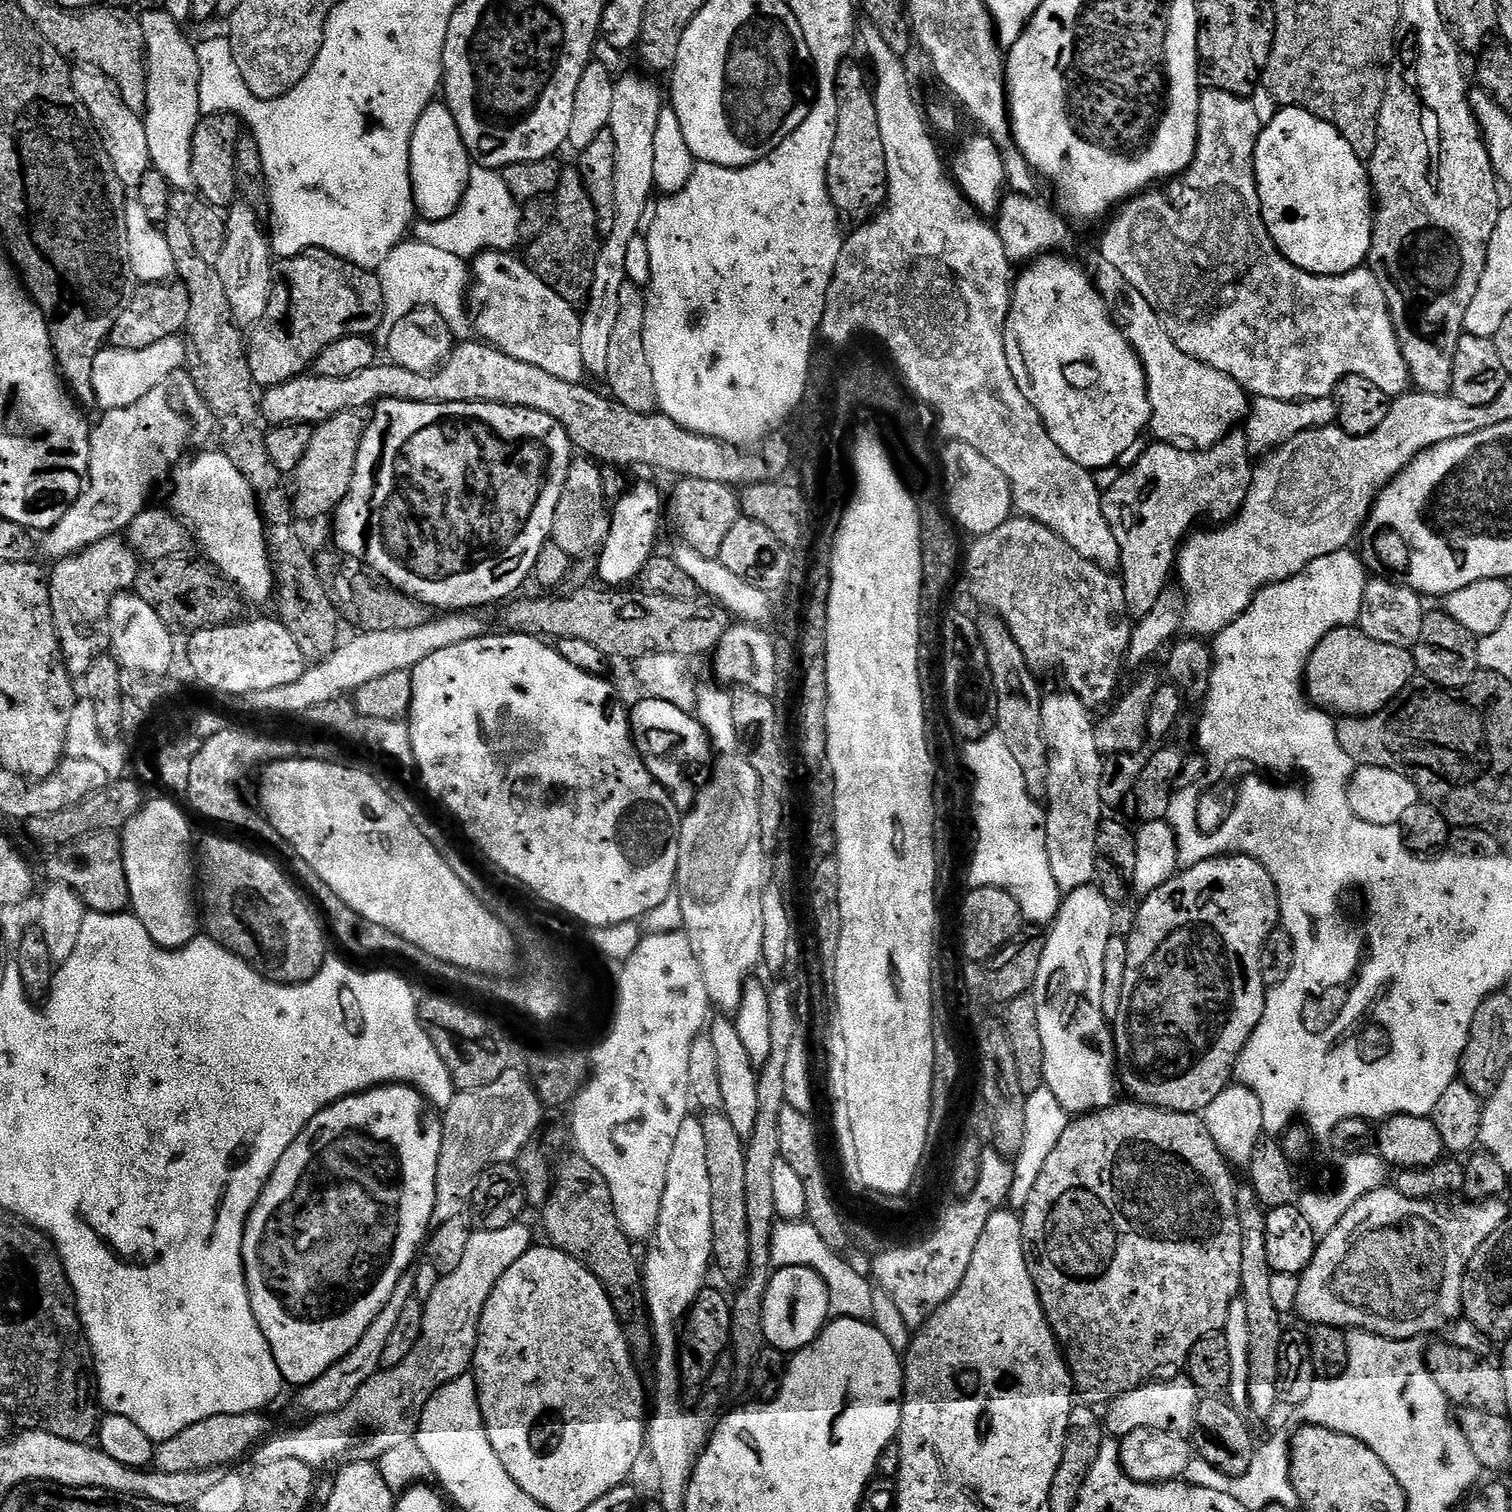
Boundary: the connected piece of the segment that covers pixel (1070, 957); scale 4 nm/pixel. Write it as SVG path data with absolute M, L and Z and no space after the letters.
M1089 886L1079 888L1067 893L1059 901L1056 919L1052 921L1046 932L1044 949L1042 950L1042 966L1038 966L1038 978L1034 989L1034 999L1038 1010L1038 1031L1042 1033L1042 1050L1044 1051L1044 1087L1049 1088L1058 1102L1069 1114L1091 1114L1100 1111L1101 1108L1110 1108L1117 1103L1118 1096L1118 1073L1116 1071L1116 1043L1112 1037L1112 1024L1109 1017L1102 1010L1102 961L1106 959L1106 942L1114 935L1112 928L1112 912L1114 905L1100 893L1099 887Z

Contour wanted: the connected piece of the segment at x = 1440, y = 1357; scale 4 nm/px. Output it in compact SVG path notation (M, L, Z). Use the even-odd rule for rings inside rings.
M1463 1343L1428 1344L1424 1360L1428 1363L1430 1374L1434 1374L1434 1382L1442 1386L1442 1394L1460 1408L1486 1410L1486 1414L1505 1415L1510 1405L1507 1402L1504 1370L1499 1363L1491 1364L1479 1356L1479 1351L1464 1347Z

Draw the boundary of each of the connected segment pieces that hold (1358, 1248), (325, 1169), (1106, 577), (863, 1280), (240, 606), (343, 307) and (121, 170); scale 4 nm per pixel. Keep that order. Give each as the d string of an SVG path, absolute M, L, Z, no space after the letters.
M1385 1186L1358 1198L1346 1214L1342 1214L1342 1222L1334 1226L1334 1230L1323 1233L1322 1239L1316 1245L1316 1253L1306 1266L1306 1270L1299 1275L1300 1285L1298 1286L1298 1298L1296 1299L1296 1312L1302 1319L1308 1320L1309 1325L1329 1324L1335 1328L1345 1330L1359 1330L1369 1332L1375 1336L1381 1336L1387 1340L1415 1340L1424 1338L1427 1332L1440 1332L1444 1327L1455 1325L1461 1319L1464 1307L1462 1306L1462 1282L1468 1269L1468 1263L1474 1258L1474 1254L1502 1226L1502 1222L1510 1214L1510 1208L1504 1205L1503 1199L1486 1200L1480 1202L1463 1202L1448 1209L1444 1202L1436 1200L1419 1200L1418 1198L1406 1198L1406 1194L1399 1192L1395 1186Z
M381 1084L378 1088L369 1088L366 1092L357 1092L354 1096L347 1096L345 1100L340 1100L336 1104L324 1108L320 1113L311 1120L306 1126L306 1130L302 1130L302 1134L298 1134L298 1138L294 1142L290 1142L290 1150L286 1150L286 1154L282 1154L282 1158L278 1162L278 1166L274 1166L274 1174L270 1174L270 1178L266 1182L266 1186L262 1190L262 1194L258 1198L258 1202L254 1206L254 1210L248 1216L248 1221L244 1227L244 1237L242 1238L242 1262L244 1263L244 1277L246 1278L246 1286L250 1294L250 1306L254 1310L254 1318L258 1318L258 1326L262 1330L262 1334L266 1338L266 1342L270 1346L270 1350L274 1354L274 1362L278 1362L278 1370L282 1374L285 1385L303 1386L314 1382L322 1376L330 1368L334 1366L334 1362L338 1362L350 1352L354 1350L354 1346L358 1346L358 1342L362 1342L362 1334L366 1334L366 1330L370 1330L370 1322L374 1322L374 1318L378 1318L378 1314L382 1314L382 1306L386 1306L386 1302L390 1302L390 1294L394 1294L394 1286L398 1286L398 1282L409 1271L408 1268L412 1264L412 1259L416 1256L416 1251L421 1251L422 1245L425 1243L426 1237L429 1235L430 1229L433 1227L432 1215L434 1214L434 1194L436 1193L436 1179L438 1178L438 1154L442 1154L442 1130L444 1129L443 1119L438 1115L437 1109L431 1107L428 1100L423 1096L415 1086L410 1084Z
M1019 514L1013 515L1012 519L1006 522L1002 522L1002 526L998 526L998 530L990 530L990 534L975 537L971 543L972 545L969 548L967 545L966 548L968 588L972 591L973 598L984 607L984 610L1002 618L1002 622L1010 630L1010 634L1014 634L1014 642L1018 642L1022 654L1026 654L1026 662L1029 666L1040 674L1050 671L1051 668L1057 668L1064 675L1063 687L1077 696L1089 710L1096 710L1099 704L1106 703L1115 694L1116 687L1120 684L1120 671L1125 671L1128 647L1132 641L1132 629L1134 627L1134 621L1129 616L1126 606L1126 590L1123 579L1119 575L1107 572L1102 566L1090 562L1090 558L1082 558L1082 554L1078 554L1078 550L1074 550L1074 546L1070 546L1070 542L1058 538L1058 534L1054 534L1054 530Z
M777 1219L770 1238L770 1254L776 1268L802 1266L818 1273L828 1287L828 1311L833 1317L842 1320L873 1319L872 1311L876 1308L876 1296L872 1293L873 1281L867 1275L864 1277L854 1265L847 1264L842 1258L843 1255L826 1245L806 1219Z
M171 556L145 563L136 579L135 595L150 602L158 618L162 618L168 628L181 628L184 634L237 623L246 609L244 597L211 564L184 559L188 558Z
M309 248L307 252L281 259L274 268L272 293L266 314L255 325L251 333L253 336L250 336L246 344L250 374L254 374L254 382L264 390L285 384L287 380L305 375L315 365L322 350L326 350L326 346L347 336L371 337L380 329L383 321L382 282L375 271L359 268L321 248Z
M77 67L72 77L72 85L77 90L83 89L84 79L87 76L88 96L86 92L86 103L88 113L93 124L96 125L96 131L99 132L101 140L107 145L110 158L114 162L114 170L125 186L139 185L142 174L148 171L152 162L150 146L146 146L146 126L141 113L130 110L130 106L126 106L121 100L116 83L109 76L103 76L98 70L89 71L87 67Z

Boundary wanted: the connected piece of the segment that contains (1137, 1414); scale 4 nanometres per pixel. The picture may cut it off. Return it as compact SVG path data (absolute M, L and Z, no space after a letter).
M1180 1374L1173 1380L1164 1380L1161 1384L1157 1382L1149 1382L1140 1385L1140 1387L1130 1390L1121 1396L1115 1396L1114 1399L1107 1401L1105 1412L1102 1412L1102 1423L1104 1425L1105 1433L1109 1437L1119 1438L1126 1434L1134 1434L1134 1430L1166 1430L1173 1432L1179 1436L1188 1436L1196 1427L1196 1411L1200 1405L1202 1396L1197 1388L1192 1385L1192 1381L1188 1379L1187 1375Z

